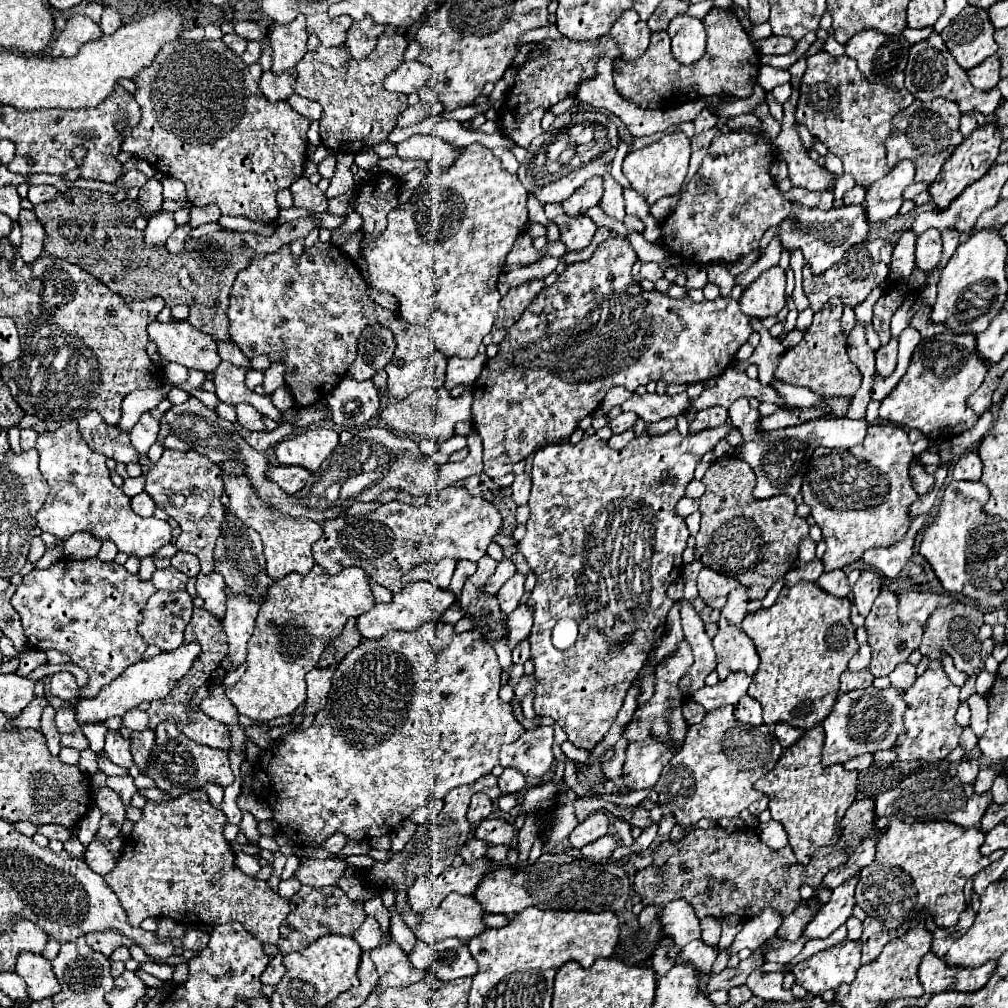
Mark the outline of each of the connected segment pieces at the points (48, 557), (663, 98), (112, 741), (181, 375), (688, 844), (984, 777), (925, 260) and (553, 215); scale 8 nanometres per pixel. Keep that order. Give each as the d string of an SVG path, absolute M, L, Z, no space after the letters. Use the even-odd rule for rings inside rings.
M62 545L60 547L54 547L54 549L46 549L46 553L42 555L42 559L38 563L34 563L34 569L48 569L50 565L54 565L58 559L62 559L64 555L64 549Z
M712 9L704 17L703 24L708 31L706 55L690 67L684 67L674 61L668 47L666 31L652 33L650 45L640 59L632 63L614 59L614 83L618 87L618 93L622 93L622 97L638 103L644 109L652 105L670 107L670 103L682 105L686 101L694 101L696 97L708 95L728 95L738 99L748 97L758 79L760 55L752 47L752 41L746 29L740 25L738 17L734 15L734 9ZM676 93L680 93L680 97L676 97Z
M108 731L106 733L106 745L104 745L106 757L120 765L120 767L132 767L132 755L130 755L130 743L120 735L120 731Z
M168 363L166 365L166 379L170 381L170 385L184 383L188 379L188 369L178 365L178 363Z
M874 799L854 801L846 811L840 829L842 835L838 843L818 849L808 865L797 862L790 845L779 851L766 849L754 829L740 829L734 833L728 833L722 827L692 829L678 843L668 839L652 851L654 861L646 869L636 871L634 893L644 905L654 907L682 897L694 907L698 917L714 915L722 919L728 915L738 915L744 921L758 917L766 907L770 907L778 911L782 919L786 919L800 905L798 889L802 885L816 889L828 871L848 861L850 853L858 849L858 843L862 843L866 837L876 841L882 839L884 829L876 827Z
M982 769L974 781L976 791L988 791L992 787L992 769Z
M926 229L916 239L916 265L922 271L934 271L942 255L942 239L938 229Z
M560 203L544 205L546 217L560 227L560 241L566 245L568 251L584 251L598 225L590 217L566 217Z

